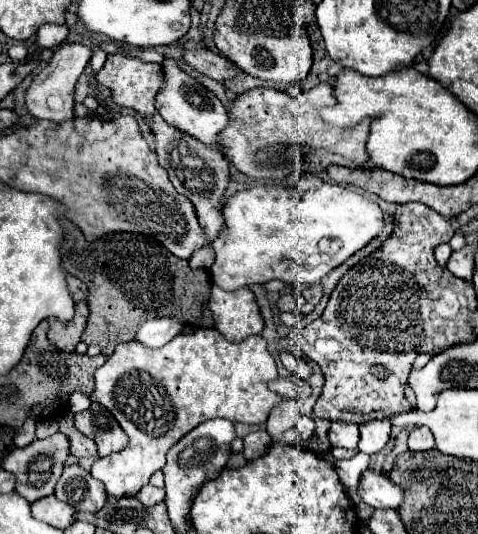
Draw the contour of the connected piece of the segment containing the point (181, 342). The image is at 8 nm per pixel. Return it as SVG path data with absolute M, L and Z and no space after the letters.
M197 329L191 335L177 335L159 349L147 349L137 341L117 345L105 365L95 371L95 391L91 393L91 401L107 407L107 411L119 421L121 429L129 435L129 445L111 457L97 459L91 467L91 475L105 483L109 497L137 495L137 491L149 483L151 475L163 469L165 453L199 423L215 417L247 425L265 423L271 409L281 401L277 393L269 391L269 383L277 377L277 365L261 335L251 335L241 343L231 343L215 329Z

